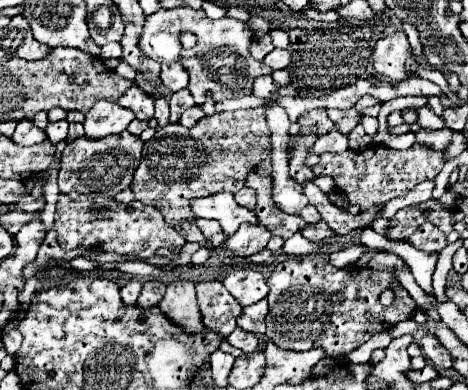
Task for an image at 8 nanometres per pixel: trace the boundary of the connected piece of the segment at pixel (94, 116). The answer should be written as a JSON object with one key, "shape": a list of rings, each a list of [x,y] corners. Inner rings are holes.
{"shape":[[[100,100],[86,114],[86,136],[90,140],[100,140],[110,134],[120,134],[132,120],[134,114],[128,112],[128,108],[112,100]]]}

